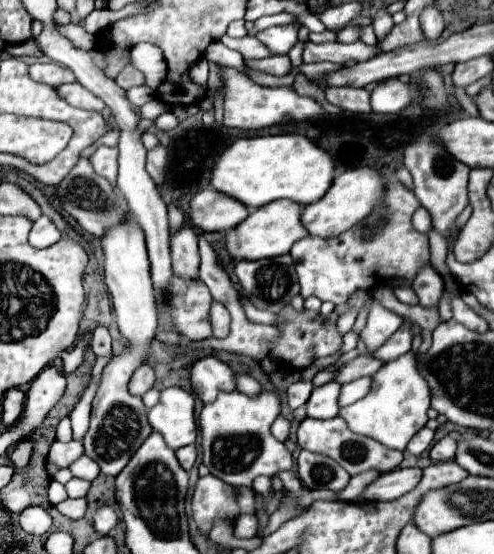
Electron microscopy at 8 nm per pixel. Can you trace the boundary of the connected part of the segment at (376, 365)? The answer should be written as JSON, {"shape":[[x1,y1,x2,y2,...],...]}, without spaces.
{"shape":[[357,356,353,360,347,360,345,364,341,364,335,372,335,382,337,384,345,384,345,382,351,382,355,378,361,378,361,376,371,376,375,374,379,368,383,366,383,362,377,362,377,358,371,358,371,356]]}

